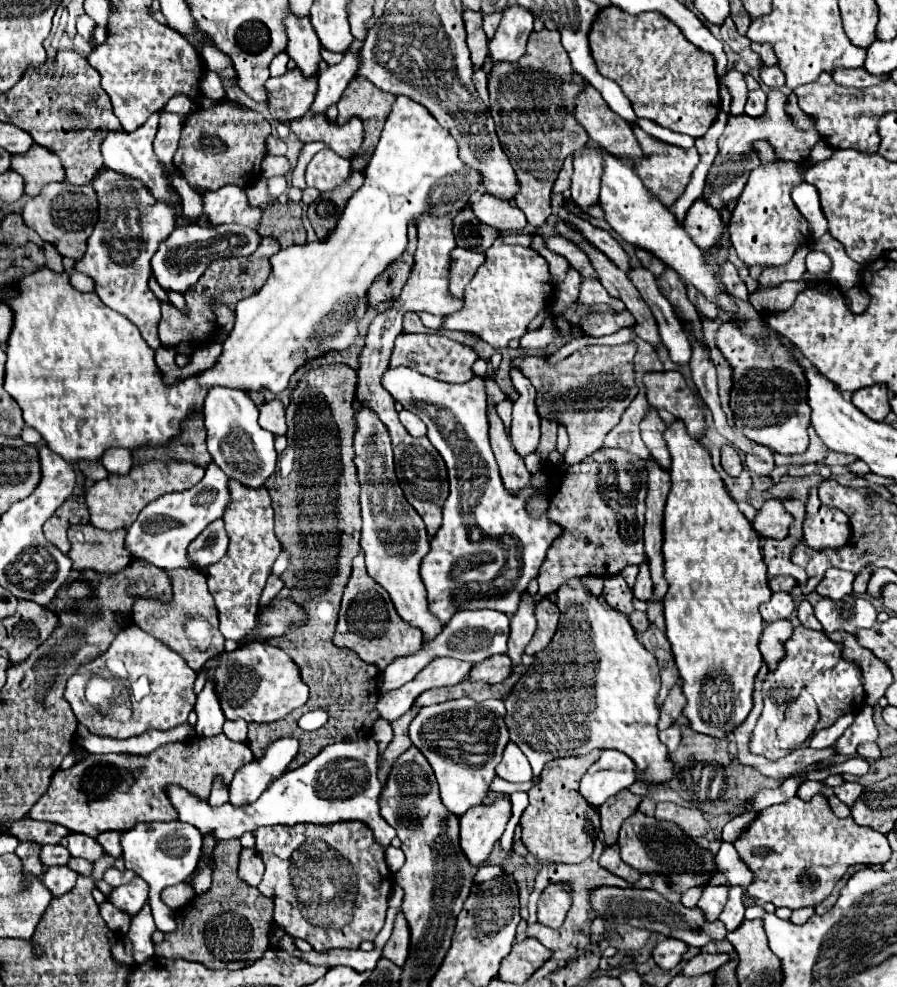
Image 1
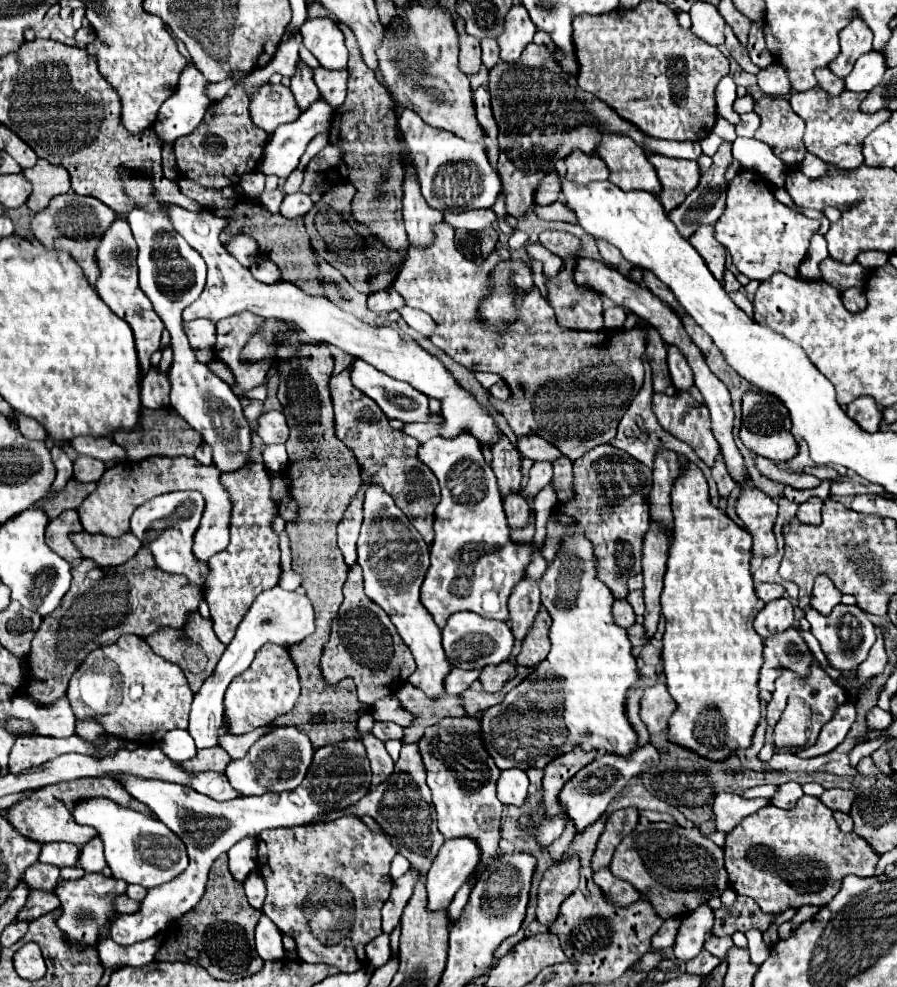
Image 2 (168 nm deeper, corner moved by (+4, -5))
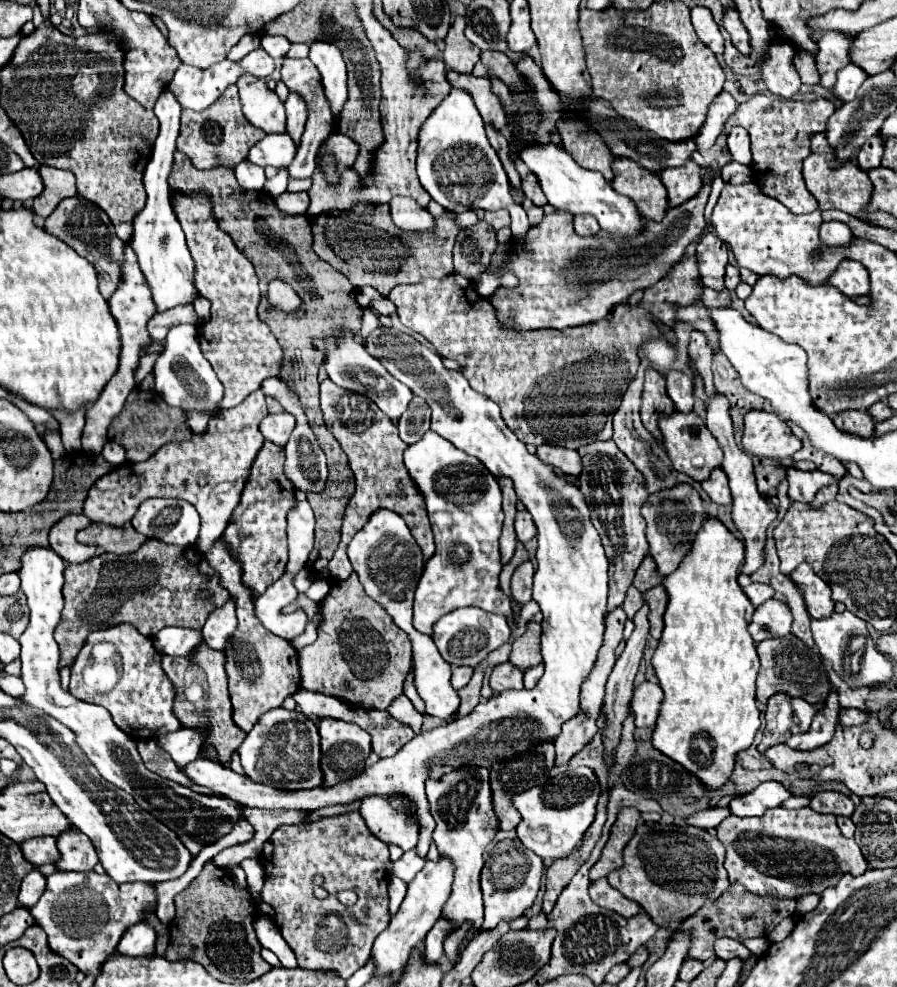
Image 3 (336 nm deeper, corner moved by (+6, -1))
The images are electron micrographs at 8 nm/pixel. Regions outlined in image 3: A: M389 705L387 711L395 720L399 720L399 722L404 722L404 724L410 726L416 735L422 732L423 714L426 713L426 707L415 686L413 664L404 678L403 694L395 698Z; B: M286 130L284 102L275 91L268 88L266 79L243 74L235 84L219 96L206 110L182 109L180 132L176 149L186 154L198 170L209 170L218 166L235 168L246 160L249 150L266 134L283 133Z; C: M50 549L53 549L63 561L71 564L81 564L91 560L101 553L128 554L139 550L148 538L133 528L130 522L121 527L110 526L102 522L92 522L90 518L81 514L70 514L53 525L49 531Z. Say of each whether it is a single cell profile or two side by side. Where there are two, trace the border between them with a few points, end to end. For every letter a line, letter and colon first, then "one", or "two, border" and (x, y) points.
A: two, border (403, 693), (412, 704), (422, 714)
B: two, border (235, 84), (243, 115), (264, 134)
C: two, border (92, 523), (82, 529), (75, 538), (83, 543), (95, 545), (101, 552)

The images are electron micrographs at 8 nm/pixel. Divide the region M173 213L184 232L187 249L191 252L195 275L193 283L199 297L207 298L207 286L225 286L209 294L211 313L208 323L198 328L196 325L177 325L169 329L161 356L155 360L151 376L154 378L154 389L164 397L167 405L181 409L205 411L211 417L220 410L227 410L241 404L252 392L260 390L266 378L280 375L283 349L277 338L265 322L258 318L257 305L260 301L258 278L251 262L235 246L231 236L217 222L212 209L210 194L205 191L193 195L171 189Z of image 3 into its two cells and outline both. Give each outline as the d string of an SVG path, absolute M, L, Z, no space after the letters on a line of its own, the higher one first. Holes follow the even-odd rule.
M173 189L171 194L173 213L182 227L194 263L196 293L207 298L207 286L225 286L209 294L211 320L208 319L208 323L203 323L198 329L198 337L204 358L223 384L224 395L218 407L227 410L244 402L252 392L260 390L266 378L280 375L283 349L269 326L258 318L260 289L257 275L231 236L219 226L210 194L200 191L191 195Z
M177 325L169 329L162 354L155 360L151 373L154 378L153 388L160 397L164 397L165 403L169 406L184 412L205 411L214 417L220 412L218 403L223 398L224 388L201 352L198 329L196 325Z

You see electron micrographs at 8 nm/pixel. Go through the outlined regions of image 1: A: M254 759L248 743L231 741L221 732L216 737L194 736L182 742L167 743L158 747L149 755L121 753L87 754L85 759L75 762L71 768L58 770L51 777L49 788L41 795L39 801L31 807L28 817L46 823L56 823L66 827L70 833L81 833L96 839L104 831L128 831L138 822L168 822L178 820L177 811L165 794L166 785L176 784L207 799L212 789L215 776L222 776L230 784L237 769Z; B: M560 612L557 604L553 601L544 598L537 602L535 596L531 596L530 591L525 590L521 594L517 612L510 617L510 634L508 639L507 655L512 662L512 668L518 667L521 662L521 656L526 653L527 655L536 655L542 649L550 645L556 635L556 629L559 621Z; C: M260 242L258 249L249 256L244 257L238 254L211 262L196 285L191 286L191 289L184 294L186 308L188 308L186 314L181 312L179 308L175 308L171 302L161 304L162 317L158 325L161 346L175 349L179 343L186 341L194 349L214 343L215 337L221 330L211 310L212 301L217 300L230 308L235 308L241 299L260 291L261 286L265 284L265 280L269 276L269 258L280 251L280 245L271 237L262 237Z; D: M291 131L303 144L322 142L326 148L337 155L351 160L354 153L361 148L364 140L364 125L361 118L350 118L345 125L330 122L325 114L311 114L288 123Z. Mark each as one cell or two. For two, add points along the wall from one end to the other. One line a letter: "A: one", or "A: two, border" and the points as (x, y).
A: one
B: two, border (538, 602), (534, 606), (536, 626), (524, 647), (524, 652)
C: one
D: one

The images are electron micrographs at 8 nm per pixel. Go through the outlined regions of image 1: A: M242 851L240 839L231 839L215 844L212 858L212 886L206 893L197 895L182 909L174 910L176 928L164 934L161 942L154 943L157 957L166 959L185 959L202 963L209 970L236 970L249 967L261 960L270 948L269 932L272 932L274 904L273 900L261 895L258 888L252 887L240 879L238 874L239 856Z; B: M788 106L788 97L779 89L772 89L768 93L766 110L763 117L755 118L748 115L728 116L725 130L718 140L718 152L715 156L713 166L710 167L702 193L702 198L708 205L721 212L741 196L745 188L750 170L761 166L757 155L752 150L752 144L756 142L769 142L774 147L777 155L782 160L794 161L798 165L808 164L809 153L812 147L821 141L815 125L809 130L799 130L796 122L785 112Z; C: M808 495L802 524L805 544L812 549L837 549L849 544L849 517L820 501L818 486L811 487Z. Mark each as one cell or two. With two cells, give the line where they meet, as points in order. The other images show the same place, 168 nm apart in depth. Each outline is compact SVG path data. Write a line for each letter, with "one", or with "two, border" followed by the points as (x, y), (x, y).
A: one
B: one
C: one

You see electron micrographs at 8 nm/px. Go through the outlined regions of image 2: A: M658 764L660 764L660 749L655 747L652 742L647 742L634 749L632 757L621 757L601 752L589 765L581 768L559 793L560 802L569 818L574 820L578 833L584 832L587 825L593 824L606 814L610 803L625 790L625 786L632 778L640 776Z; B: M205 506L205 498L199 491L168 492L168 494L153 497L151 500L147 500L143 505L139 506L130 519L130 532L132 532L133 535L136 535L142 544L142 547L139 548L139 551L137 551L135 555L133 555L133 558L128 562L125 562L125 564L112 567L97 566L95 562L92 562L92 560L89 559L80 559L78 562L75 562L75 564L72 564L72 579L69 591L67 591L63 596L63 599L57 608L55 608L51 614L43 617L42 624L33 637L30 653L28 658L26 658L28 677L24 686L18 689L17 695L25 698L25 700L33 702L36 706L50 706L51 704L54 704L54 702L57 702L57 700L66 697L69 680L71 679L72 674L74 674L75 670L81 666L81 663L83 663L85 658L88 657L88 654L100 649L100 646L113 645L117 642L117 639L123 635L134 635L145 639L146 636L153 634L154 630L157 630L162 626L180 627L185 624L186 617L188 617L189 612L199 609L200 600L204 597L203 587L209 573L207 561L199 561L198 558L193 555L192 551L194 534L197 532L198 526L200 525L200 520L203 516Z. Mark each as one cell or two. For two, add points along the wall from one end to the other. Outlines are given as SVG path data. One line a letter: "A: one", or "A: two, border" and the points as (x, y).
A: one
B: two, border (142, 547), (149, 551), (154, 563), (163, 571), (181, 575), (191, 583), (202, 588)

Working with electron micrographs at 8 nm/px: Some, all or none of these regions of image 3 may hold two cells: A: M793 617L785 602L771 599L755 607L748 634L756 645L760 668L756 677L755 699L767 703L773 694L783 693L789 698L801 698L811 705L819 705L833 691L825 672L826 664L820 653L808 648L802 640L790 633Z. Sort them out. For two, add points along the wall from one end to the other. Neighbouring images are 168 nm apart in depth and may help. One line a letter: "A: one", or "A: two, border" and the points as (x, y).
A: two, border (789, 632), (786, 636), (767, 638), (755, 644)

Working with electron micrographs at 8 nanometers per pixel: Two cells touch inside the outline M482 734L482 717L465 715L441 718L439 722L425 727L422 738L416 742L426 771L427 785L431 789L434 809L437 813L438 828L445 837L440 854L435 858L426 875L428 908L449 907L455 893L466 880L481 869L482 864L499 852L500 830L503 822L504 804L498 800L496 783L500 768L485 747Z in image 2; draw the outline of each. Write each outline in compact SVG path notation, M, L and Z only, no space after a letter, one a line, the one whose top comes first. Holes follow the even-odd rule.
M465 715L441 718L439 722L425 727L422 738L416 742L426 771L427 785L431 789L438 828L446 839L467 837L476 839L481 848L482 864L499 852L500 830L503 822L504 804L498 800L496 783L500 768L485 747L482 734L482 717Z
M467 837L445 839L440 854L435 858L429 873L426 875L428 908L449 907L455 893L466 880L477 874L482 866L482 854L476 839Z

